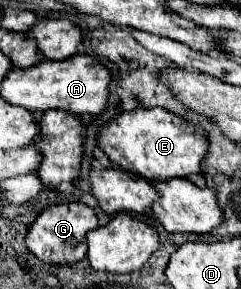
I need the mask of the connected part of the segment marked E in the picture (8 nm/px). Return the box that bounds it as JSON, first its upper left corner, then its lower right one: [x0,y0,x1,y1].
[98,108,208,182]

